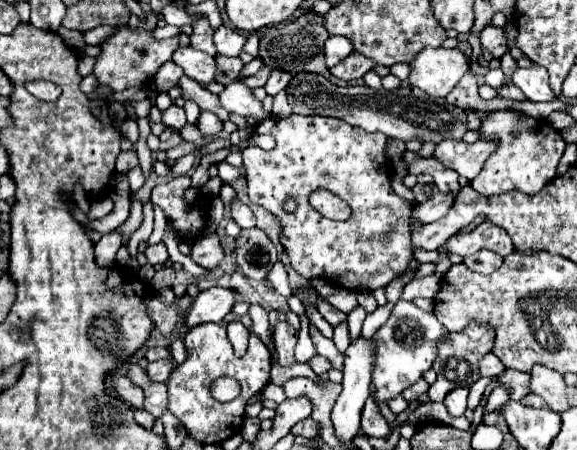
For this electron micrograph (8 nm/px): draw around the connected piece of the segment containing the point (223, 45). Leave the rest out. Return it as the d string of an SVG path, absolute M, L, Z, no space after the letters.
M220 25L214 31L214 45L216 45L216 49L218 49L220 55L236 57L236 55L240 55L244 43L246 43L246 35L238 33L236 29L228 29L228 27Z

